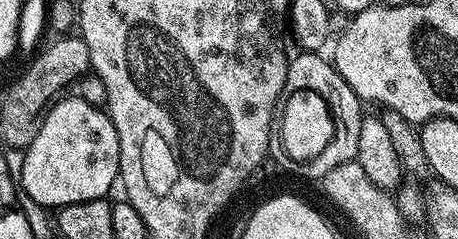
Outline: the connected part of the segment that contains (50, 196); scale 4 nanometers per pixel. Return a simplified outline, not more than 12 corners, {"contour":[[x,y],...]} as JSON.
{"contour":[[54,100],[20,188],[44,207],[108,198],[119,135],[104,108]]}

